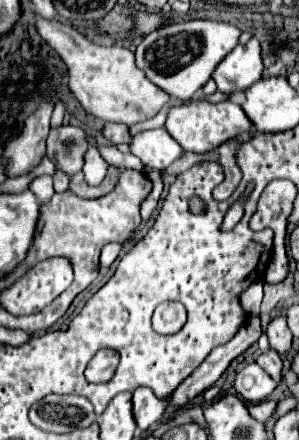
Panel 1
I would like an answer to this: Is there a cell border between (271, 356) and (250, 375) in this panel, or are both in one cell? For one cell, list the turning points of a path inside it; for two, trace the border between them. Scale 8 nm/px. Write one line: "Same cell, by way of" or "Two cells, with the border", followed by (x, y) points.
Two cells, with the border (254, 359), (268, 375), (271, 375), (271, 378), (274, 378), (280, 384)

